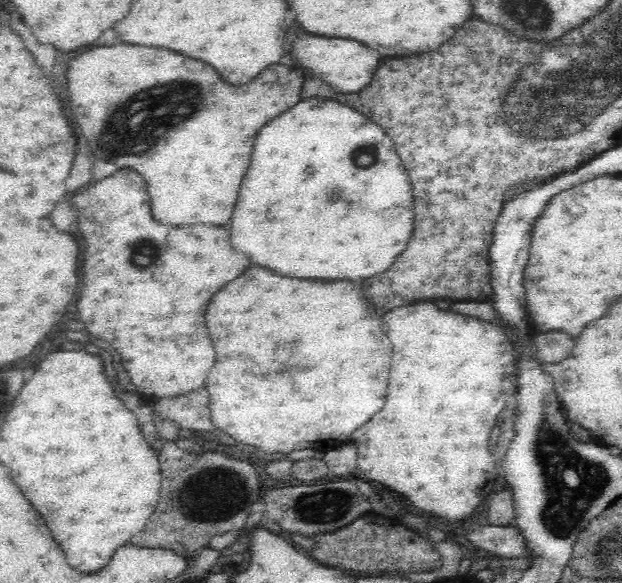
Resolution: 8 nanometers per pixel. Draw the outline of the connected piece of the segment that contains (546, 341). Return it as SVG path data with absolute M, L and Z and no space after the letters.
M537 332L535 343L537 343L536 357L543 364L557 364L571 356L575 340L565 332Z

